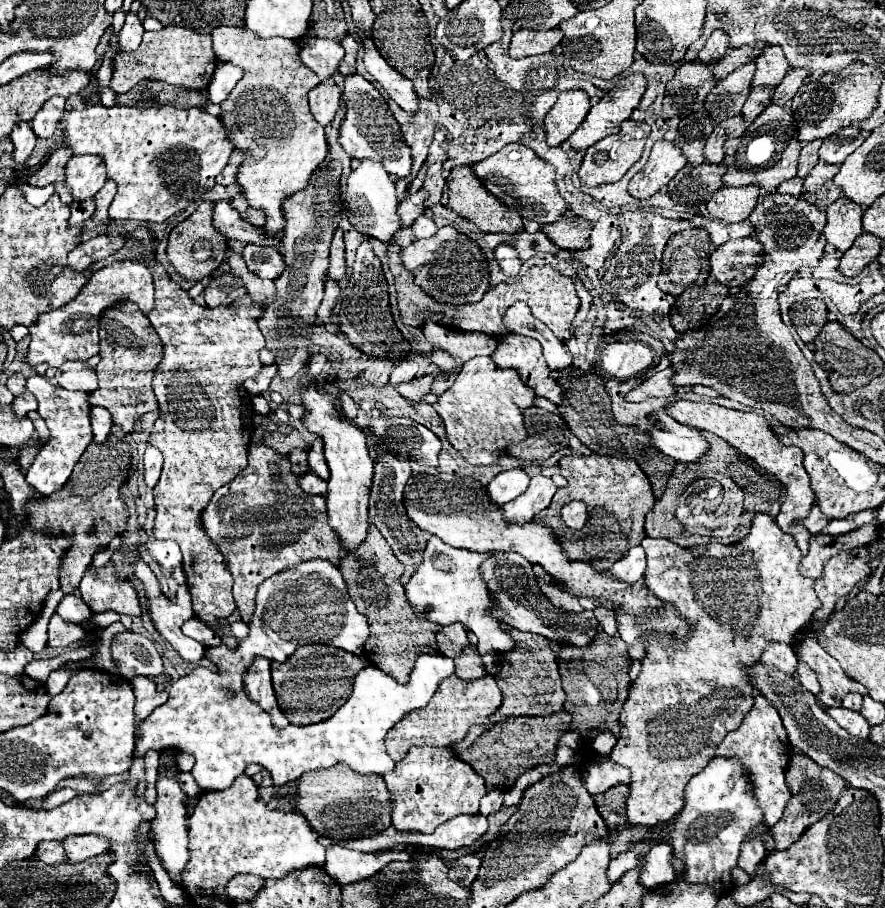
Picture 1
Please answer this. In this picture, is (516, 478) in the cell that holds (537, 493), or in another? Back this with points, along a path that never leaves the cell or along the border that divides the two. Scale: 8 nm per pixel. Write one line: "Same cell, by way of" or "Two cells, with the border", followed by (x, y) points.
Two cells, with the border (503, 507), (512, 500), (519, 498), (528, 490), (531, 478)

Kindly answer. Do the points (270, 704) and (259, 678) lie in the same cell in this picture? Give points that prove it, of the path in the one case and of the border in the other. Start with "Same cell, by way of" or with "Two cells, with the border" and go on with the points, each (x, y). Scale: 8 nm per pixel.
Same cell, by way of (263, 696)

